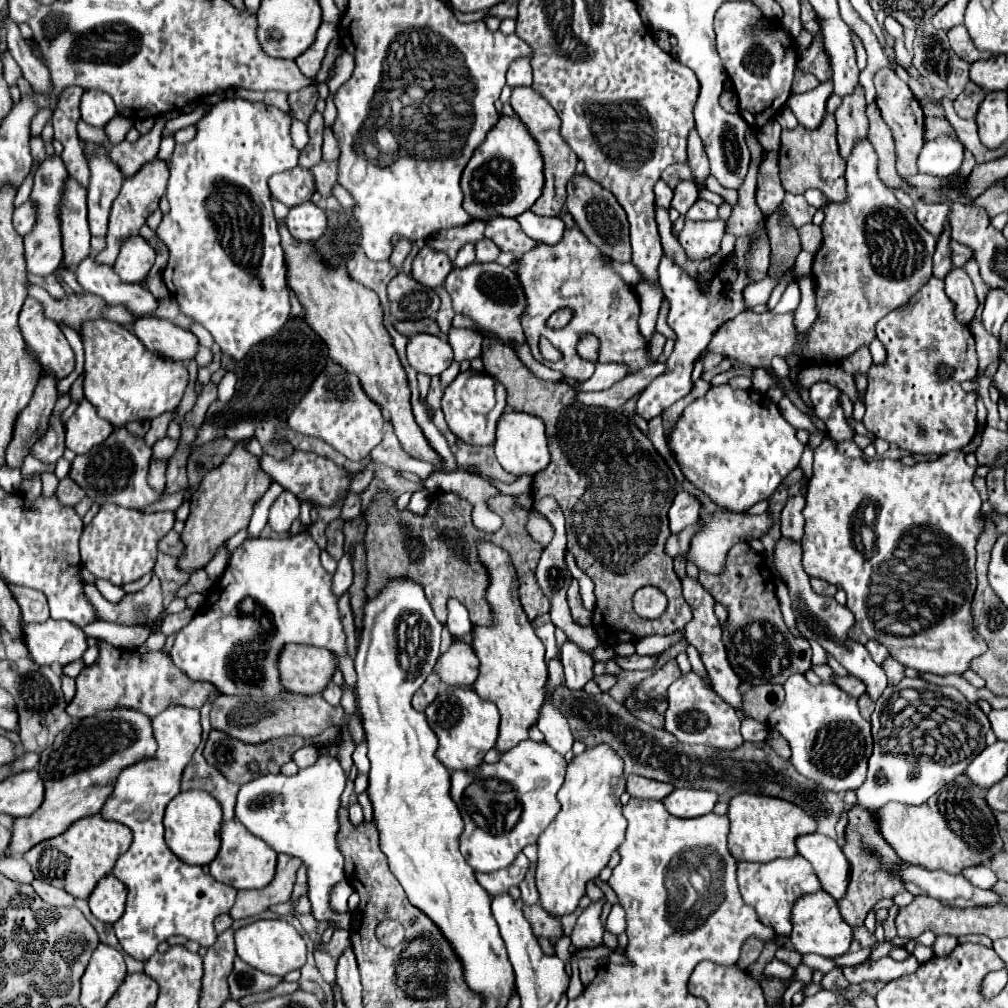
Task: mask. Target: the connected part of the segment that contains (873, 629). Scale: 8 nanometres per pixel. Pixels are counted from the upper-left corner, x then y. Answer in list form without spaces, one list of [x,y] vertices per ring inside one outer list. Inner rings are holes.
[[[822,440],[822,444],[814,450],[814,470],[812,470],[812,478],[808,482],[808,492],[806,492],[806,508],[804,508],[804,518],[806,518],[806,526],[804,526],[804,570],[808,572],[808,576],[814,578],[822,578],[828,580],[830,584],[836,584],[840,588],[844,588],[848,602],[846,608],[856,616],[856,626],[850,632],[854,640],[858,640],[860,644],[864,644],[866,640],[878,640],[882,646],[888,648],[890,656],[896,658],[900,664],[916,668],[920,672],[932,672],[932,674],[962,674],[964,670],[970,668],[970,660],[984,654],[986,652],[986,642],[976,634],[974,626],[972,626],[972,616],[970,616],[970,602],[976,590],[976,544],[978,544],[978,536],[984,530],[984,516],[982,516],[982,500],[976,492],[976,488],[972,486],[972,478],[974,478],[974,468],[966,464],[964,460],[964,452],[948,452],[932,462],[916,462],[914,466],[904,466],[898,460],[872,460],[872,462],[864,462],[864,458],[846,458],[840,452],[836,452],[834,442],[832,440]],[[864,496],[872,496],[872,500],[878,504],[878,514],[876,520],[868,530],[868,534],[864,532],[864,538],[868,538],[866,542],[856,542],[856,530],[862,530],[864,526],[856,526],[856,510],[862,504]],[[912,550],[924,550],[924,556],[934,556],[934,564],[922,564],[920,554],[914,554]],[[922,608],[928,608],[932,612],[930,616],[924,616]]]

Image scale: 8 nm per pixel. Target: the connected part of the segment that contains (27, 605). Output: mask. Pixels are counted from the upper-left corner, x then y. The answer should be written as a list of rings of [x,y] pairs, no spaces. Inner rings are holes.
[[[7,583],[16,602],[22,608],[22,620],[24,624],[30,622],[44,622],[50,618],[48,614],[48,604],[46,604],[46,596],[42,596],[42,592],[32,590],[32,588],[23,588],[15,584]]]

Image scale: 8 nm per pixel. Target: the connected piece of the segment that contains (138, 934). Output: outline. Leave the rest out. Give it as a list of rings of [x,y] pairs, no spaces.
[[[172,704],[152,720],[152,726],[158,742],[156,758],[126,768],[118,776],[116,788],[100,812],[104,818],[128,826],[134,834],[130,848],[132,854],[118,858],[112,874],[128,888],[126,910],[122,918],[114,922],[114,932],[124,952],[138,960],[148,960],[158,944],[166,942],[170,936],[184,936],[186,940],[210,948],[216,942],[212,926],[214,918],[228,912],[238,894],[236,888],[204,874],[200,866],[190,866],[178,860],[164,842],[164,808],[180,792],[182,770],[200,744],[200,710]]]

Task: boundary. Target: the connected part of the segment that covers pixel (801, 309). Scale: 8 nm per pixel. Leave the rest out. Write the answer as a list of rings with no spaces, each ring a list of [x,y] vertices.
[[[802,276],[798,280],[798,286],[802,290],[802,300],[796,310],[796,326],[800,332],[804,332],[816,320],[816,304],[814,304],[814,294],[812,294],[812,280],[808,276]]]

